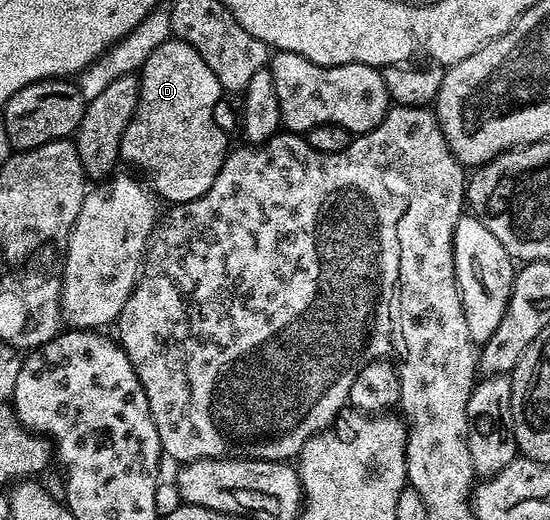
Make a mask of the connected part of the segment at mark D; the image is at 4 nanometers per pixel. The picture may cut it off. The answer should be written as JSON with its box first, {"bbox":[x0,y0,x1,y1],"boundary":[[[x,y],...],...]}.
{"bbox":[121,37,231,204],"boundary":[[[170,37],[163,45],[159,45],[159,49],[155,49],[155,53],[151,53],[151,57],[147,57],[140,69],[139,78],[139,102],[121,138],[121,159],[138,167],[149,178],[148,186],[162,200],[165,198],[166,204],[195,201],[203,197],[203,193],[211,189],[215,177],[219,177],[219,169],[231,147],[225,140],[228,139],[227,132],[215,125],[215,105],[223,98],[223,88],[215,73],[211,73],[207,61],[203,61],[203,57],[199,57],[191,45],[176,37]]]}

